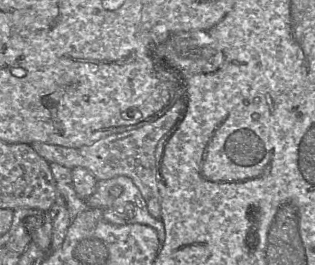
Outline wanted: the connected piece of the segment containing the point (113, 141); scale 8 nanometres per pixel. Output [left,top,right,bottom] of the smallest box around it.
[30,94,187,219]

